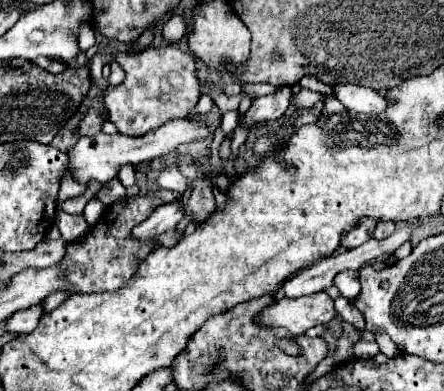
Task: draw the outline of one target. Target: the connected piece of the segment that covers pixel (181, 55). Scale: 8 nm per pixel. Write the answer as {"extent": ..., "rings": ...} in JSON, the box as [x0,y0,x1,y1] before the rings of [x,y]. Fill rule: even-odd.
{"extent":[106,47,200,137],"rings":[[[146,47],[140,53],[120,53],[116,55],[116,61],[126,73],[126,79],[106,93],[106,107],[108,107],[108,119],[116,125],[118,133],[142,137],[146,133],[156,131],[164,123],[172,119],[192,119],[192,109],[198,105],[200,99],[200,83],[196,77],[196,59],[190,53],[180,51],[178,47]]]}

